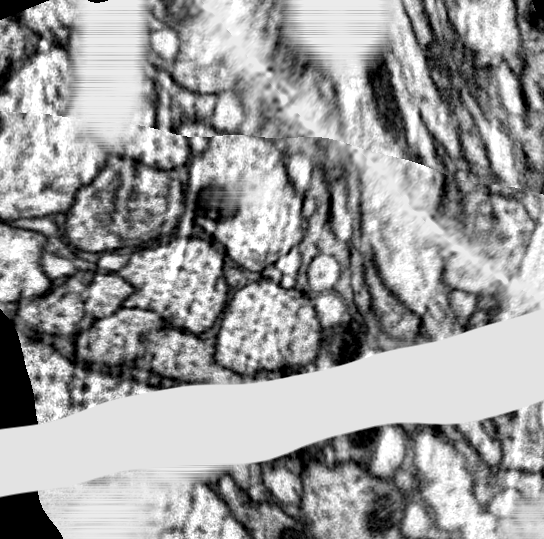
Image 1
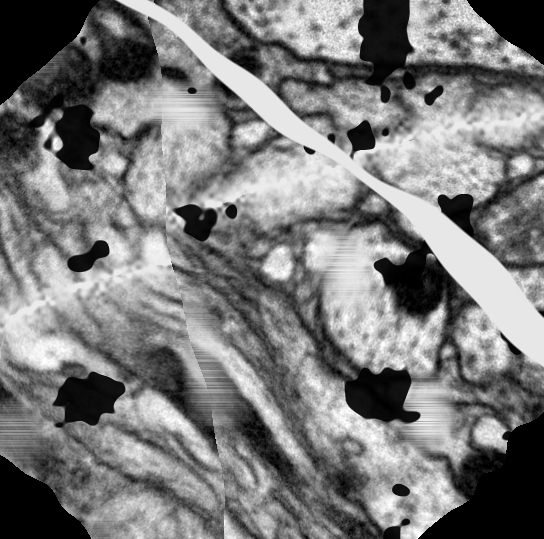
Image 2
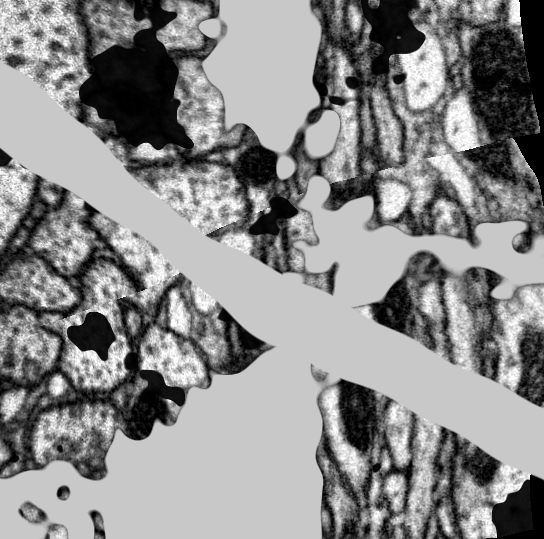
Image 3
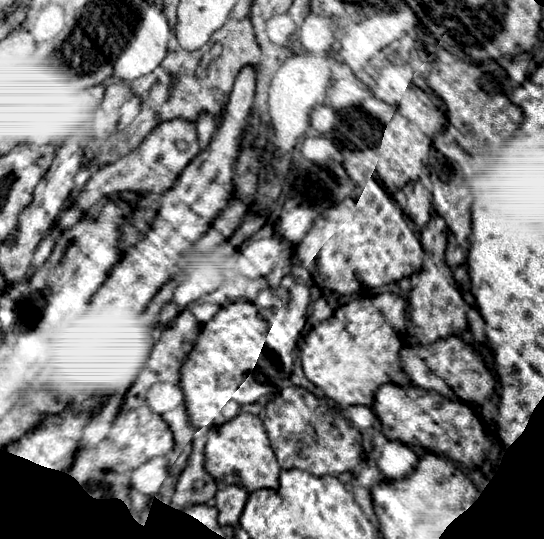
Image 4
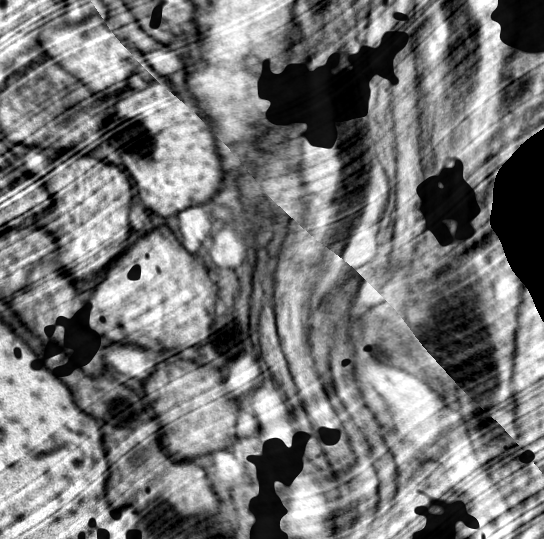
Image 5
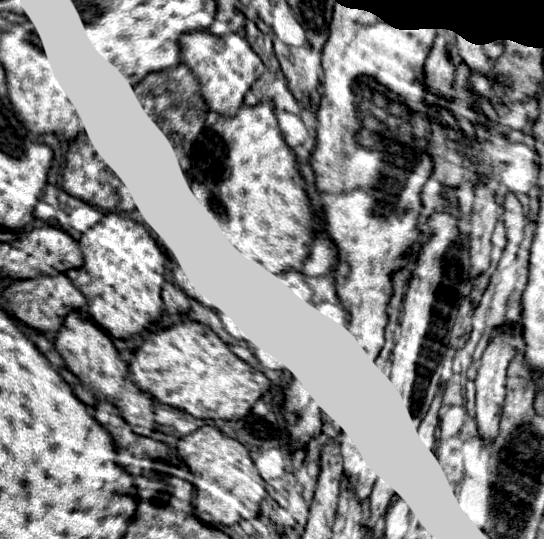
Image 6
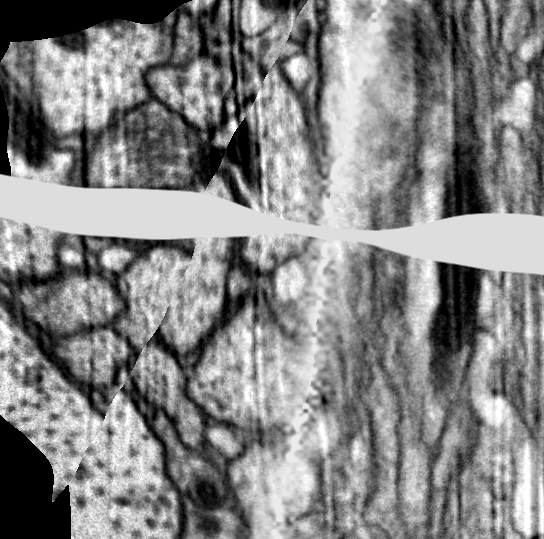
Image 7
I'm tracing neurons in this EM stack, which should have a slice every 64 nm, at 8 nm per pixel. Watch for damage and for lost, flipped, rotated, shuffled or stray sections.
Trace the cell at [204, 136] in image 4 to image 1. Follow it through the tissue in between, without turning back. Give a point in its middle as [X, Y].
[464, 304]

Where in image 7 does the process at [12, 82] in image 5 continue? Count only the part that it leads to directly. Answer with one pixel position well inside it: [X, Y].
[151, 150]

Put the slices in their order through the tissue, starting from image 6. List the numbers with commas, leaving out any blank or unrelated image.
6, 7, 2, 5, 3, 1, 4

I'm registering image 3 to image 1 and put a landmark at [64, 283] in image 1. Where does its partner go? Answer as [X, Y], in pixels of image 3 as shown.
[10, 382]

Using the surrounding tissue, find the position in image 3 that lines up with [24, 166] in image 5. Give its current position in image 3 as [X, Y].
[46, 380]

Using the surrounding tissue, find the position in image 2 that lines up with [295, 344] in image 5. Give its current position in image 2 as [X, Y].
[150, 309]

